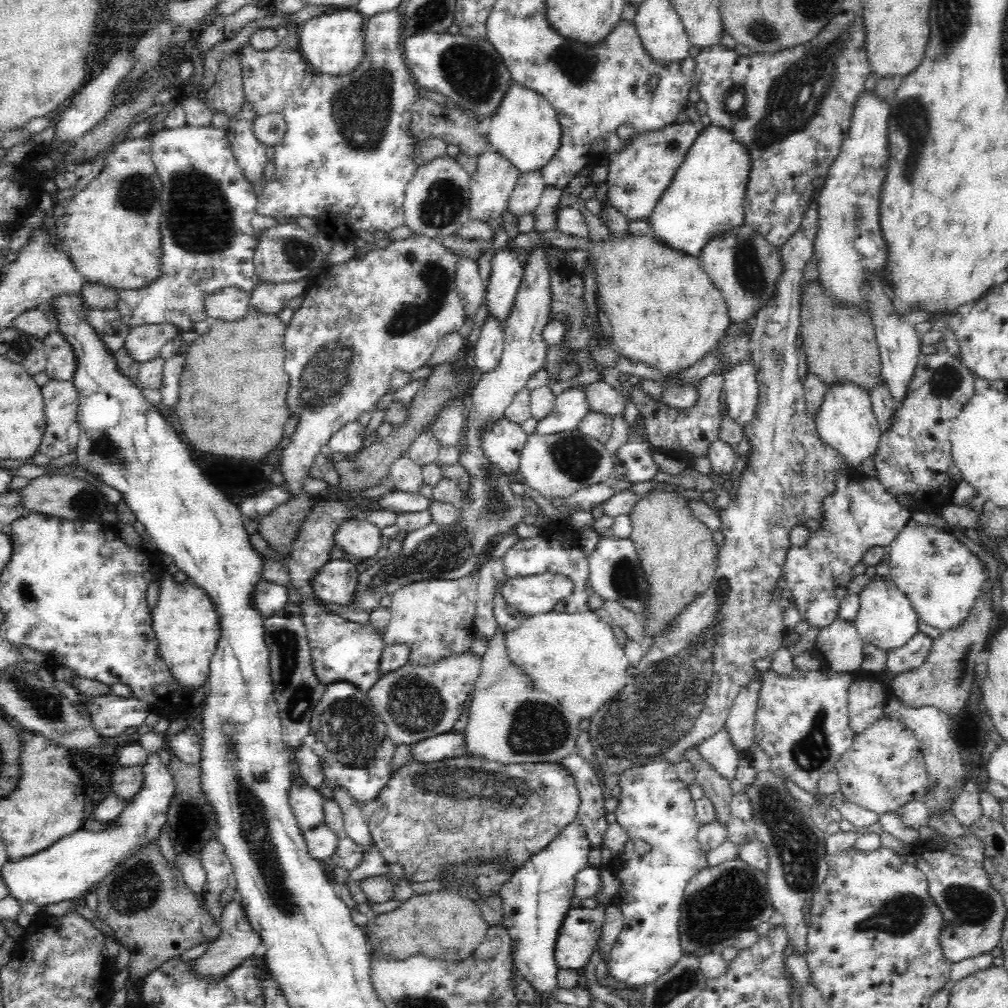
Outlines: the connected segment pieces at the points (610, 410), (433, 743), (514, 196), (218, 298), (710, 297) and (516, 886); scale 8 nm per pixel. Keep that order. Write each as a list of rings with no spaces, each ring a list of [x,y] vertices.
[[[605,381],[588,384],[586,386],[586,397],[588,397],[589,410],[616,416],[623,412],[625,408],[625,398],[623,394],[607,384]]]
[[[448,733],[434,735],[410,745],[409,752],[418,763],[440,762],[442,759],[466,756],[465,735]]]
[[[541,169],[521,173],[507,202],[510,212],[517,217],[534,212],[546,187]]]
[[[230,286],[210,294],[205,302],[205,313],[209,321],[222,319],[227,322],[236,322],[246,316],[250,305],[248,293]]]
[[[554,222],[548,232],[524,232],[507,243],[511,248],[531,250],[542,245],[557,246],[563,250],[578,249],[588,252],[594,259],[599,292],[597,296],[604,305],[605,315],[612,325],[612,338],[618,346],[622,357],[630,361],[643,362],[646,366],[660,370],[664,375],[681,372],[698,363],[709,354],[710,350],[725,338],[726,330],[731,324],[727,313],[727,304],[722,293],[702,269],[697,257],[668,248],[660,242],[653,233],[646,235],[611,236],[598,240],[574,238],[556,230]]]
[[[577,820],[565,826],[546,848],[533,855],[525,864],[511,876],[510,882],[502,886],[499,893],[503,904],[503,923],[513,943],[513,964],[522,976],[535,988],[535,991],[548,998],[548,1004],[552,1000],[552,994],[559,986],[557,983],[558,965],[554,957],[555,943],[557,942],[558,929],[561,928],[565,915],[569,912],[570,900],[574,894],[574,882],[576,874],[588,866],[588,853],[591,845],[581,833]]]

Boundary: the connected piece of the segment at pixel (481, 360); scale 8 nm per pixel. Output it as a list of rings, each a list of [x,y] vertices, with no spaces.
[[[489,310],[484,320],[478,342],[472,347],[473,362],[479,374],[488,373],[498,365],[505,342],[504,326],[490,315]]]

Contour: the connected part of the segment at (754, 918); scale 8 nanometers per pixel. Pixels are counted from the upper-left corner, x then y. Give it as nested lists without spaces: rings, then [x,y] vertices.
[[[739,859],[704,868],[688,882],[681,900],[678,934],[682,951],[684,955],[697,959],[709,953],[721,953],[736,944],[743,930],[768,922],[774,913],[764,872]]]

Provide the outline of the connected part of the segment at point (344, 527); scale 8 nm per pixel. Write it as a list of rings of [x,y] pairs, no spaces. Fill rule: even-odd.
[[[351,519],[350,521],[342,521],[338,525],[337,532],[334,533],[334,544],[341,548],[346,554],[350,554],[355,561],[361,561],[374,556],[380,548],[380,529],[376,525],[368,521],[360,521]]]

